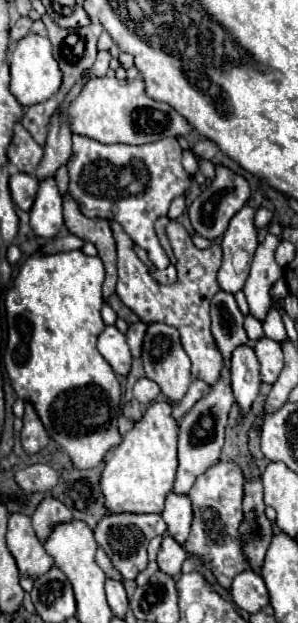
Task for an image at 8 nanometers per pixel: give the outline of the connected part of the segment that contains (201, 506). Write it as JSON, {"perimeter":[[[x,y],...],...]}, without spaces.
{"perimeter":[[[217,461],[205,473],[197,477],[189,491],[189,499],[193,503],[193,523],[191,533],[185,541],[185,551],[191,557],[203,561],[207,569],[215,575],[217,583],[225,589],[231,589],[235,575],[243,571],[253,571],[245,551],[243,551],[243,537],[239,531],[243,515],[243,495],[245,495],[245,475],[241,467],[233,461]]]}

